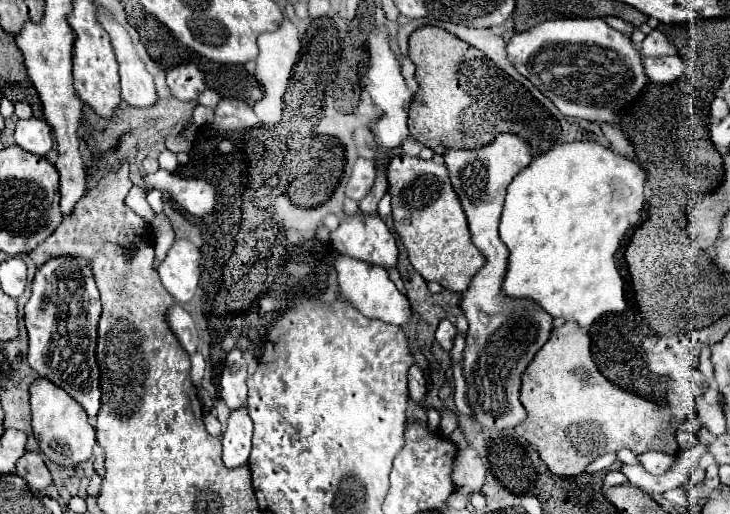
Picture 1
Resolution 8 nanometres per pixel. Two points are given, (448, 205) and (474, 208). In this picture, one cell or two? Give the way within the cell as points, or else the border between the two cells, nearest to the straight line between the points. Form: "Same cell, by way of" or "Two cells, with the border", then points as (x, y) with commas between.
Two cells, with the border (442, 161), (449, 171), (449, 180), (453, 190), (457, 193), (457, 198), (467, 217), (471, 240), (485, 257), (485, 262)

